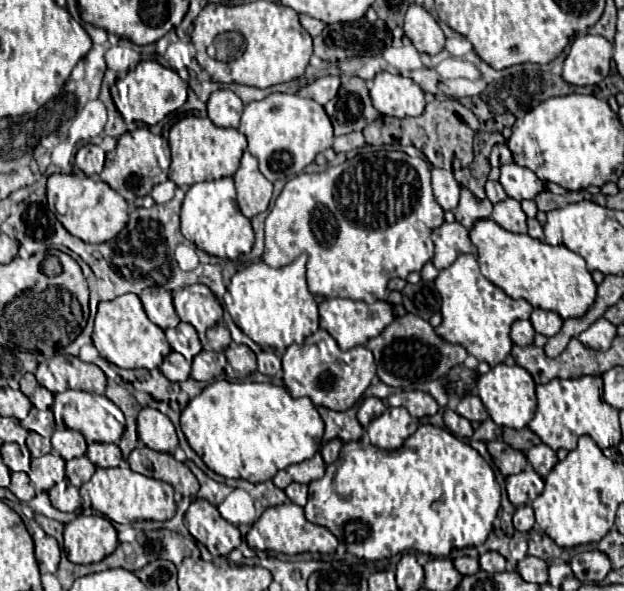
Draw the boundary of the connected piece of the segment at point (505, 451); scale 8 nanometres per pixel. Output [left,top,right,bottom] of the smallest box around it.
[487,440,528,476]

